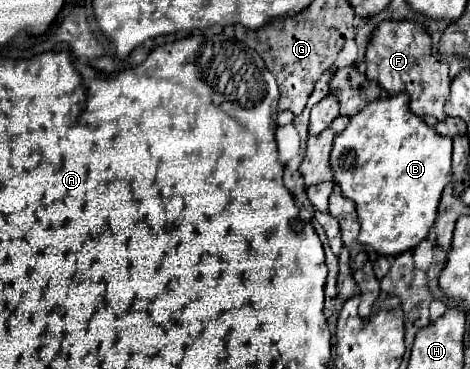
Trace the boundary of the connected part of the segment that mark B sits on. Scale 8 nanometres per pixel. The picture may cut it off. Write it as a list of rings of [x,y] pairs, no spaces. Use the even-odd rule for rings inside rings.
[[[405,93],[377,99],[351,117],[347,129],[335,137],[331,165],[343,195],[357,205],[357,215],[361,219],[359,241],[363,245],[373,247],[385,257],[395,257],[415,249],[429,235],[437,219],[441,193],[451,183],[451,149],[451,137],[437,135],[433,127],[409,111]]]

